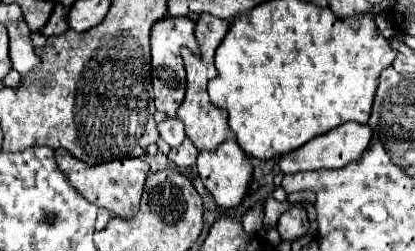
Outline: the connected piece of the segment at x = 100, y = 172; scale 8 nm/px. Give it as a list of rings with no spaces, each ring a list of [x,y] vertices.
[[[57,149],[55,157],[57,157],[59,169],[69,177],[71,185],[75,185],[75,189],[79,189],[79,193],[83,193],[83,197],[93,201],[97,207],[111,211],[111,215],[123,215],[123,217],[133,217],[139,211],[139,199],[149,171],[149,165],[141,157],[117,159],[101,165],[87,165],[77,157],[73,157],[67,149]]]

